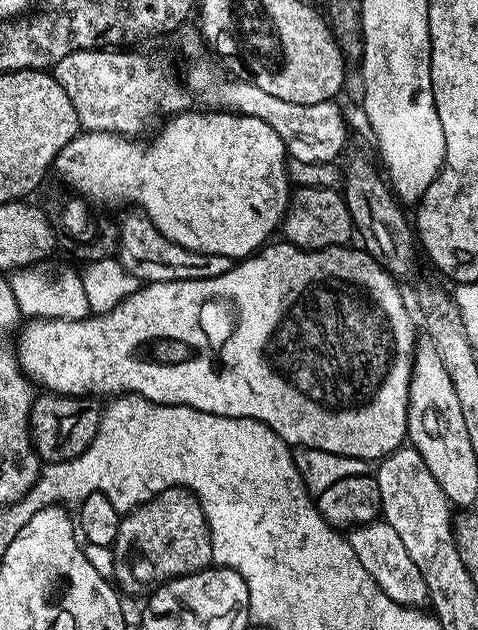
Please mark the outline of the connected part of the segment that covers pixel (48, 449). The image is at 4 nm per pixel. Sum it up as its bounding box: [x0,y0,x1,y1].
[31,392,101,463]

